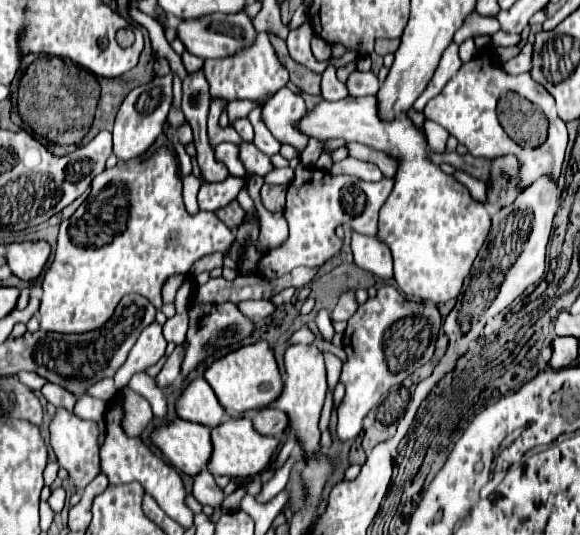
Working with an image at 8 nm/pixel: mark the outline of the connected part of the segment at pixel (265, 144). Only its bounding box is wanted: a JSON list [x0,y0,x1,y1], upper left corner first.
[247,107,281,155]

